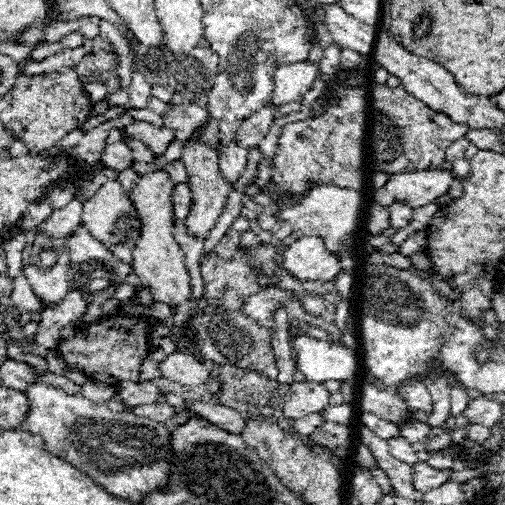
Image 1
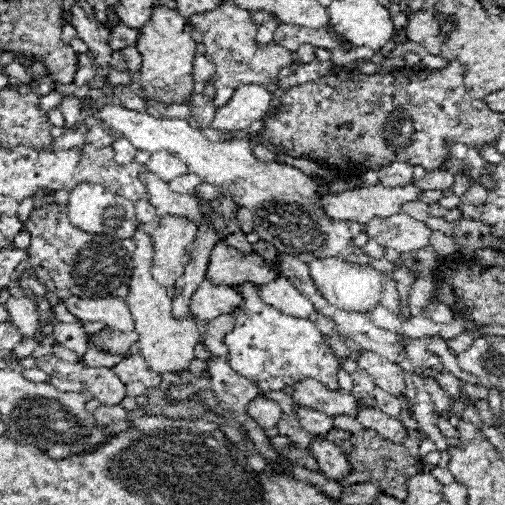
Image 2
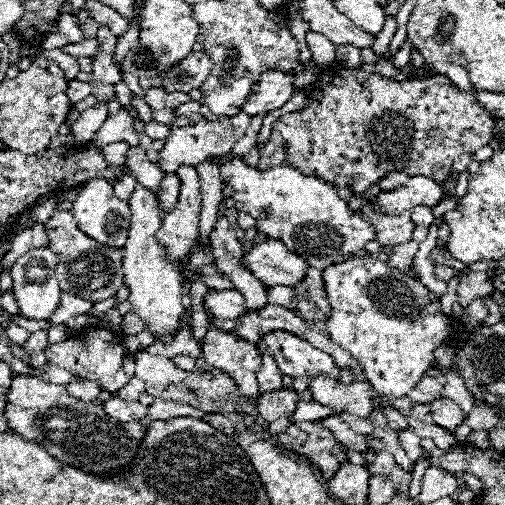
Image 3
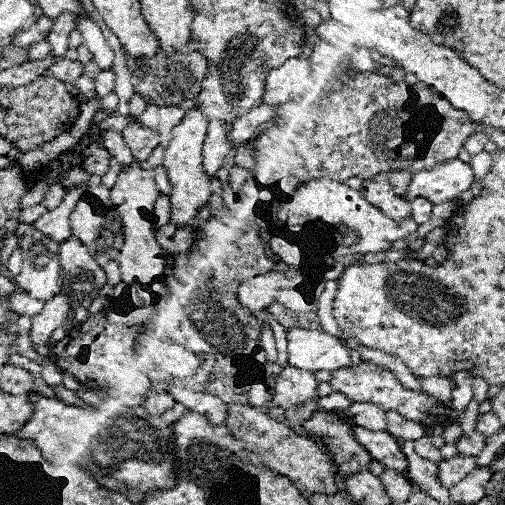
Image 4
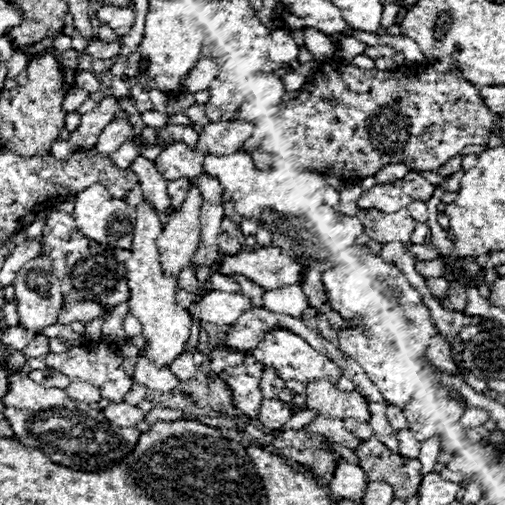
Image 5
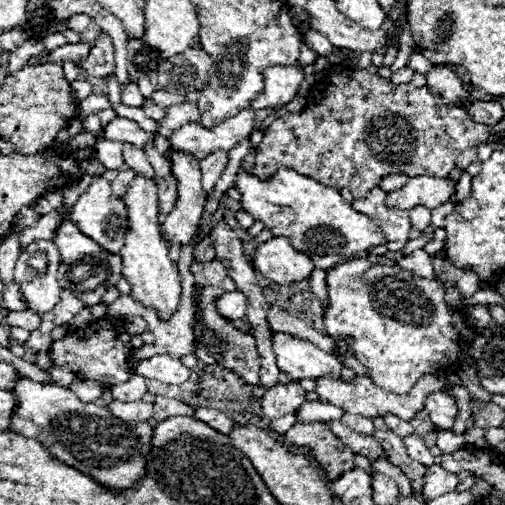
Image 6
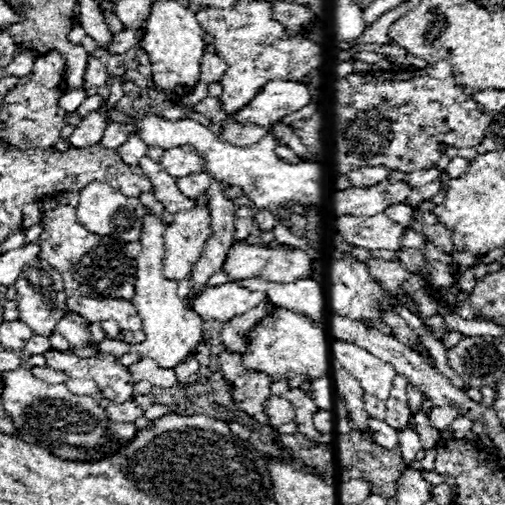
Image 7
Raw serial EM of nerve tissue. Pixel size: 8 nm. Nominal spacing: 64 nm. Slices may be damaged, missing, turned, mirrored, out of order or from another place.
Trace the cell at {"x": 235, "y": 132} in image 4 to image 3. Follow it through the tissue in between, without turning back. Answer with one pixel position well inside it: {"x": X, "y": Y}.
{"x": 187, "y": 146}

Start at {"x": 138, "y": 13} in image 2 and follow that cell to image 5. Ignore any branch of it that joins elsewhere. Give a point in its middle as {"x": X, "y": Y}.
{"x": 121, "y": 20}

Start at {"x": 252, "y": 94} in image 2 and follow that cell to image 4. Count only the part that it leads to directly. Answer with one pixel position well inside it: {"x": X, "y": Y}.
{"x": 295, "y": 78}

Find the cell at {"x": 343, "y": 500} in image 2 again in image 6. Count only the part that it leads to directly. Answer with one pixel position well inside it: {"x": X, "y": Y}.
{"x": 385, "y": 491}

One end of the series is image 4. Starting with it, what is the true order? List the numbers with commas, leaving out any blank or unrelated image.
4, 1, 6, 3, 5, 7, 2

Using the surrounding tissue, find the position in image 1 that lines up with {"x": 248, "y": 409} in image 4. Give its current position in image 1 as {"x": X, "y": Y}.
{"x": 261, "y": 419}

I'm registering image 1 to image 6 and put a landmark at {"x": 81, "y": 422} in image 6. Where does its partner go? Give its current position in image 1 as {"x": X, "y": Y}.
{"x": 87, "y": 423}

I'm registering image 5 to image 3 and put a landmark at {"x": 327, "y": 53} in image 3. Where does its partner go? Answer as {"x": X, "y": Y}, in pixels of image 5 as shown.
{"x": 324, "y": 48}

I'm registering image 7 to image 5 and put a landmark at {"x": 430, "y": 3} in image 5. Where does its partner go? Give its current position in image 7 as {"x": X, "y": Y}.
{"x": 420, "y": 8}

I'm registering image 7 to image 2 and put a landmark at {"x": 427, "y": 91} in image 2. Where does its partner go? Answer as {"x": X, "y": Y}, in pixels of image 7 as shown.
{"x": 411, "y": 91}

